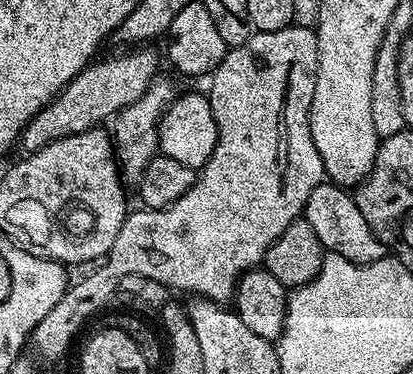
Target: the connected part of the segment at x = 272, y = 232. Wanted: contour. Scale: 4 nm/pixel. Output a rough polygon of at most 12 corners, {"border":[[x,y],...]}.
{"border":[[316,31],[229,48],[190,191],[129,212],[32,332],[58,356],[118,279],[231,302],[325,180]]}

